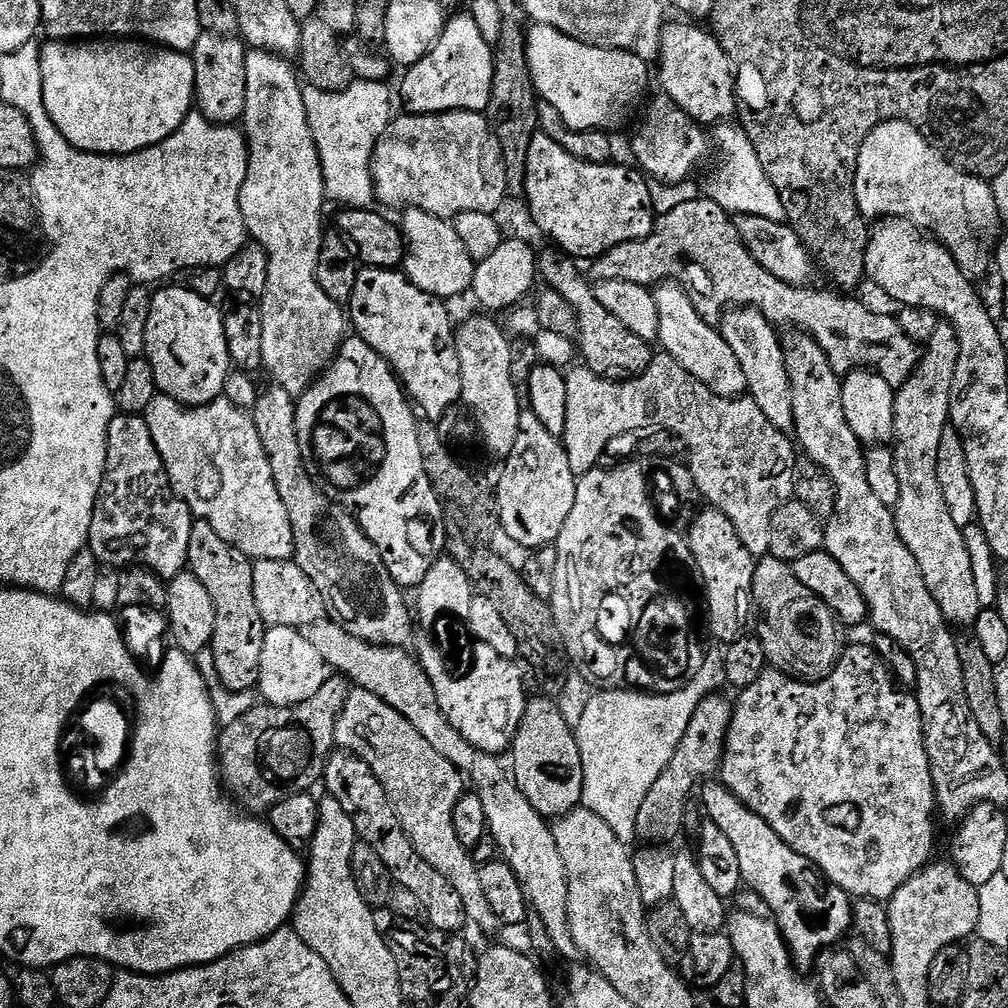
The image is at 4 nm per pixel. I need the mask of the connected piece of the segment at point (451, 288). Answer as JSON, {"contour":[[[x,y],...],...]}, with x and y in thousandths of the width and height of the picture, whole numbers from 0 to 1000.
{"contour":[[[414,206],[400,207],[398,214],[401,215],[396,215],[395,221],[403,239],[399,269],[405,278],[411,280],[415,288],[423,288],[423,292],[441,300],[447,299],[447,294],[463,291],[468,285],[472,262],[466,252],[462,252],[462,243],[454,236],[451,221]]]}

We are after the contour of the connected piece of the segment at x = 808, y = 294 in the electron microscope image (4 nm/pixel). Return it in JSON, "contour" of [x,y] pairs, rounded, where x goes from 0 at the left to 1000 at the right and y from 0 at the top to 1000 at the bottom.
{"contour":[[[701,196],[678,200],[664,211],[656,213],[645,233],[629,240],[617,240],[617,244],[609,244],[601,252],[591,255],[586,266],[586,277],[591,280],[612,278],[629,280],[638,286],[647,286],[659,281],[660,278],[672,279],[679,283],[688,308],[692,308],[694,314],[707,323],[713,322],[718,311],[727,304],[753,306],[757,313],[768,323],[779,321],[779,326],[800,329],[806,333],[819,351],[825,366],[834,375],[840,373],[842,369],[864,367],[879,375],[879,379],[892,383],[904,375],[915,352],[909,338],[897,330],[888,313],[876,313],[875,311],[860,306],[855,299],[845,298],[849,296],[829,288],[809,290],[806,284],[777,282],[775,278],[768,276],[768,272],[752,264],[744,248],[740,248],[730,227],[729,217],[724,211],[716,208],[712,200]]]}

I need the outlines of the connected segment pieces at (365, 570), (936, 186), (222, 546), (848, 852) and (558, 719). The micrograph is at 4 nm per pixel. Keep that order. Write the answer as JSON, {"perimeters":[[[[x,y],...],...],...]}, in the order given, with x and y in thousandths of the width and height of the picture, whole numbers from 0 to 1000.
{"perimeters":[[[[267,383],[263,389],[261,386],[255,392],[254,402],[248,407],[248,412],[256,427],[256,435],[260,435],[260,446],[268,458],[272,482],[276,482],[276,490],[280,498],[284,498],[284,510],[288,510],[288,522],[292,526],[294,543],[292,559],[302,566],[304,573],[308,573],[308,577],[312,577],[332,618],[339,620],[347,629],[351,629],[351,633],[359,633],[368,639],[377,639],[380,643],[404,644],[405,638],[409,635],[410,608],[407,606],[406,596],[405,599],[401,596],[402,588],[397,580],[391,577],[391,573],[387,573],[387,565],[383,565],[383,558],[379,558],[379,550],[375,550],[371,538],[363,534],[363,530],[357,525],[349,509],[342,506],[338,500],[331,499],[307,470],[300,454],[300,446],[296,442],[292,394],[284,387]]],[[[878,119],[855,141],[849,162],[849,203],[853,213],[862,220],[885,215],[902,218],[907,224],[916,227],[945,254],[946,260],[961,276],[976,274],[980,265],[985,265],[986,247],[994,223],[983,182],[962,174],[955,167],[949,167],[921,136],[898,119]]],[[[191,515],[188,526],[187,563],[204,581],[208,597],[212,597],[212,633],[208,642],[212,649],[212,661],[216,673],[229,687],[253,684],[258,677],[258,654],[262,640],[264,620],[256,609],[256,597],[252,597],[251,557],[240,546],[228,542],[224,534],[213,528],[212,522],[203,516]]],[[[864,638],[838,642],[829,662],[820,671],[809,676],[799,677],[793,673],[778,670],[777,667],[759,665],[748,681],[737,684],[729,691],[726,704],[726,716],[718,741],[718,755],[714,758],[713,773],[748,808],[752,808],[792,847],[796,847],[804,856],[816,865],[824,877],[830,879],[842,890],[855,893],[880,895],[885,888],[906,869],[913,865],[926,852],[925,840],[929,837],[929,785],[923,768],[923,752],[917,739],[917,720],[915,704],[904,686],[894,685],[887,678],[885,667],[874,655]]],[[[535,688],[523,695],[520,699],[520,711],[516,717],[516,723],[512,726],[512,731],[508,733],[506,739],[506,769],[511,774],[512,779],[518,784],[518,788],[534,804],[534,808],[541,812],[555,812],[563,810],[570,802],[576,801],[579,793],[579,765],[577,764],[577,748],[573,744],[571,727],[568,719],[563,718],[562,711],[556,707],[556,702],[551,698],[551,693],[543,689]]]]}

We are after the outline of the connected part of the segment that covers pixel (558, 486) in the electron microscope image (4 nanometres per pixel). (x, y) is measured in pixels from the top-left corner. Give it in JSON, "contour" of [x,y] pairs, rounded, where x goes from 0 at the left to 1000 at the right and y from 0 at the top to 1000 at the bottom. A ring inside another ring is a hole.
{"contour":[[[527,407],[516,410],[516,430],[510,438],[510,446],[499,457],[500,469],[496,477],[491,477],[492,507],[494,520],[500,523],[500,528],[512,540],[517,540],[520,546],[531,546],[551,541],[558,522],[562,522],[562,514],[565,514],[565,506],[569,506],[569,490],[573,473],[565,466],[565,454],[562,450],[559,439],[534,419]]]}

